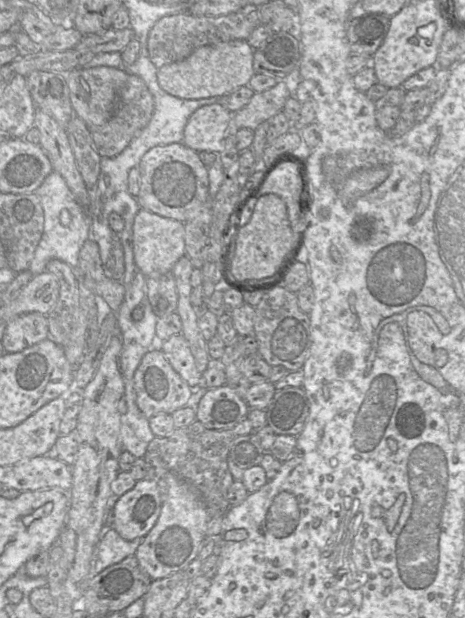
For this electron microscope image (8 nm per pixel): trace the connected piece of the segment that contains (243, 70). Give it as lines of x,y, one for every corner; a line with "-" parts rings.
231,40
201,46
186,59
159,68
157,70
158,83
165,92
181,99
223,97
248,85
255,74
254,50
246,40

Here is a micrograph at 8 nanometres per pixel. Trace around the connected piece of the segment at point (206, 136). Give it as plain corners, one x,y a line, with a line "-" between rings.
219,103
204,105
190,116
184,129
182,143
196,152
220,153
224,148
224,140
232,128
232,113
227,108

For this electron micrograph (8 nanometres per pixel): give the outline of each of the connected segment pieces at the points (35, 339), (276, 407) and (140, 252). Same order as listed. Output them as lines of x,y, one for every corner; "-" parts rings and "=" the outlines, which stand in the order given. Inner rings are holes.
30,312
10,320
2,333
5,353
21,352
49,337
47,315
=
288,386
275,392
265,411
276,435
298,436
309,415
309,400
303,387
=
140,209
133,225
133,253
137,267
146,277
172,272
175,263
186,254
184,223

